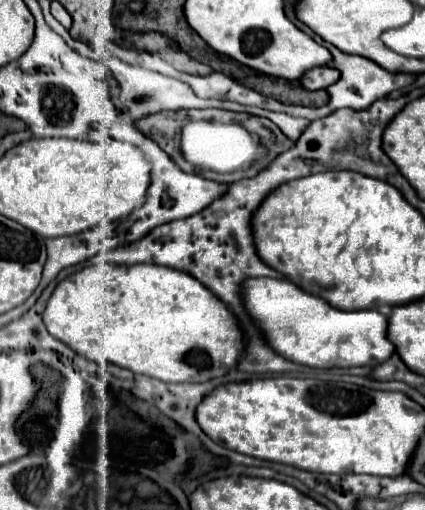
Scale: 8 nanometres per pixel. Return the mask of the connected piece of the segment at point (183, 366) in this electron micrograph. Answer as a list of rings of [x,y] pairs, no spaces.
[[[100,262],[82,268],[56,286],[44,310],[44,324],[54,338],[66,342],[88,360],[106,358],[112,364],[162,382],[208,382],[236,370],[246,354],[244,332],[232,310],[190,274],[156,264],[112,266]]]

